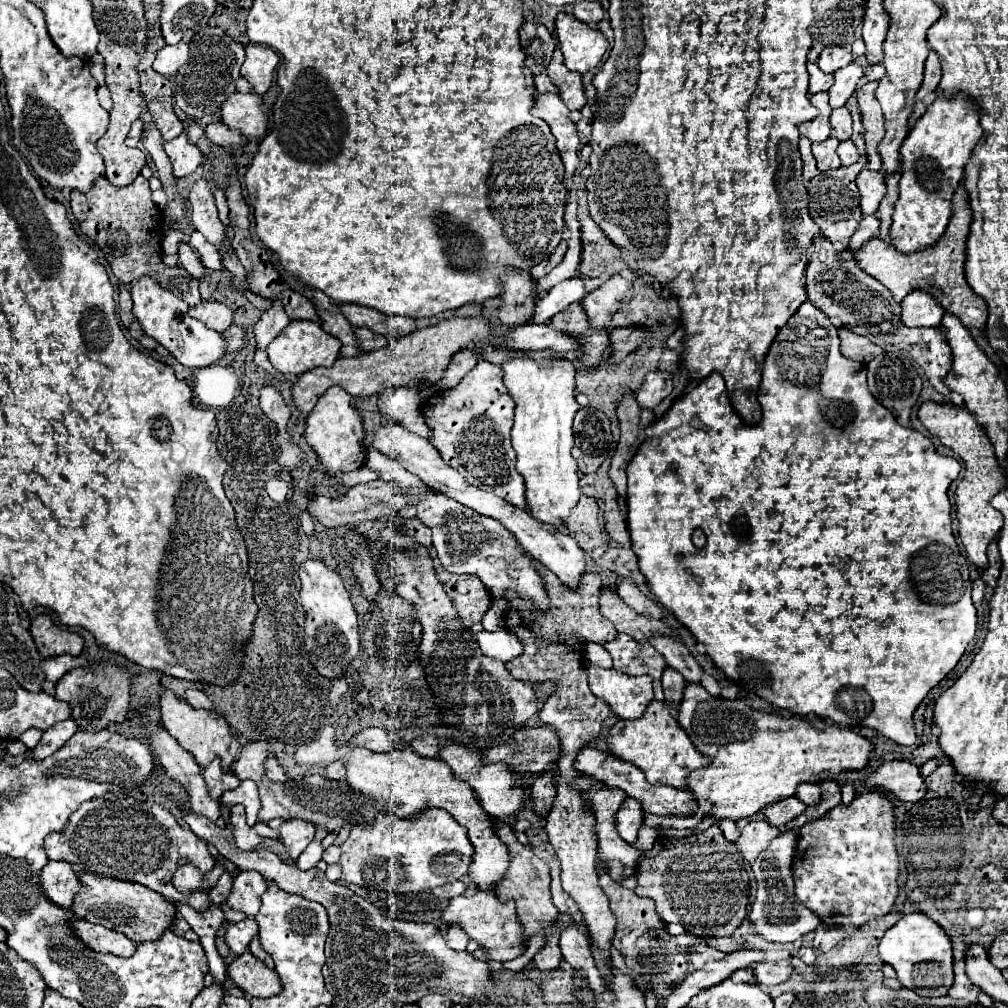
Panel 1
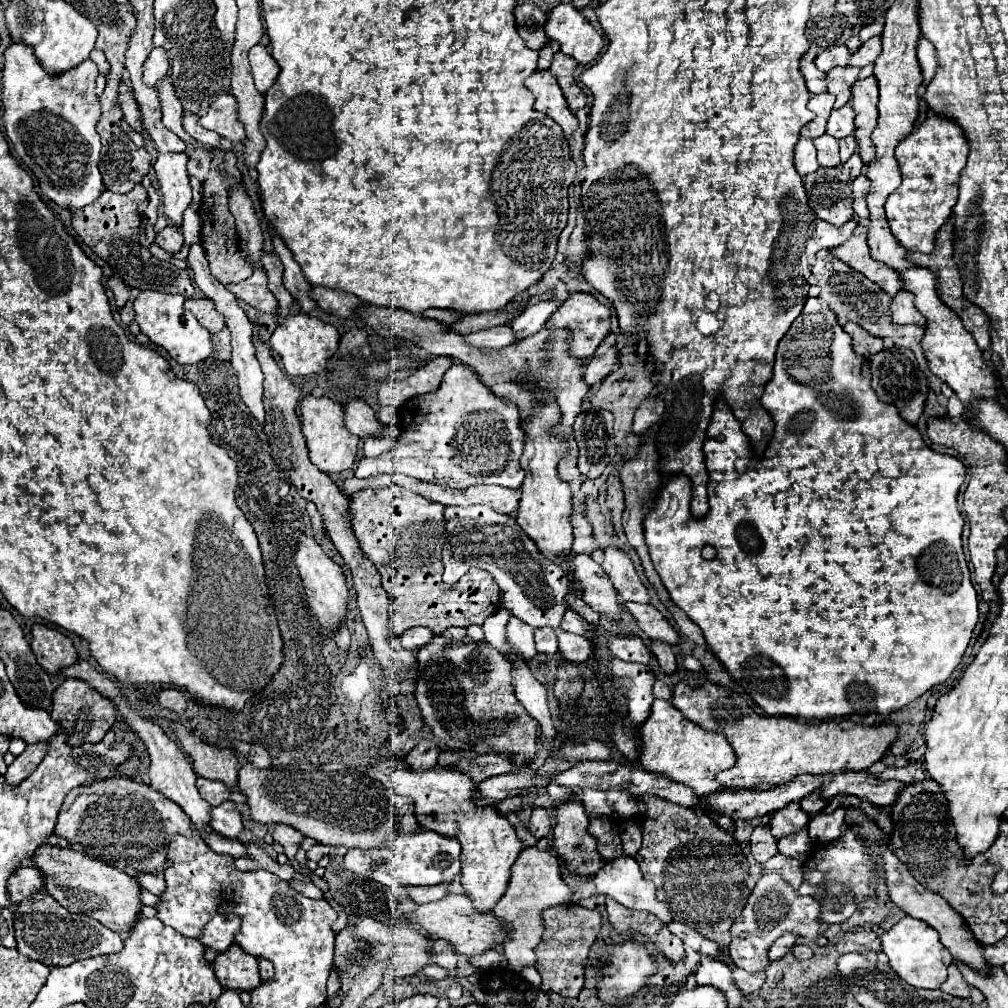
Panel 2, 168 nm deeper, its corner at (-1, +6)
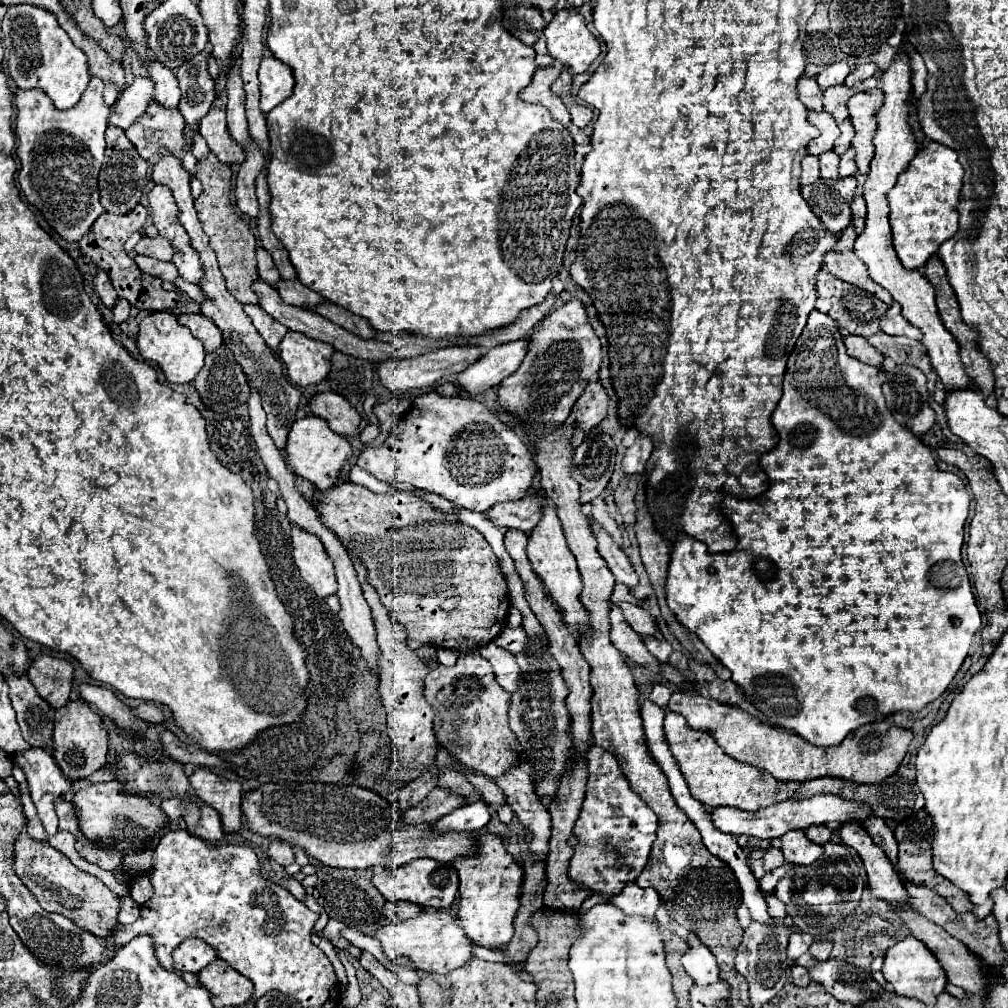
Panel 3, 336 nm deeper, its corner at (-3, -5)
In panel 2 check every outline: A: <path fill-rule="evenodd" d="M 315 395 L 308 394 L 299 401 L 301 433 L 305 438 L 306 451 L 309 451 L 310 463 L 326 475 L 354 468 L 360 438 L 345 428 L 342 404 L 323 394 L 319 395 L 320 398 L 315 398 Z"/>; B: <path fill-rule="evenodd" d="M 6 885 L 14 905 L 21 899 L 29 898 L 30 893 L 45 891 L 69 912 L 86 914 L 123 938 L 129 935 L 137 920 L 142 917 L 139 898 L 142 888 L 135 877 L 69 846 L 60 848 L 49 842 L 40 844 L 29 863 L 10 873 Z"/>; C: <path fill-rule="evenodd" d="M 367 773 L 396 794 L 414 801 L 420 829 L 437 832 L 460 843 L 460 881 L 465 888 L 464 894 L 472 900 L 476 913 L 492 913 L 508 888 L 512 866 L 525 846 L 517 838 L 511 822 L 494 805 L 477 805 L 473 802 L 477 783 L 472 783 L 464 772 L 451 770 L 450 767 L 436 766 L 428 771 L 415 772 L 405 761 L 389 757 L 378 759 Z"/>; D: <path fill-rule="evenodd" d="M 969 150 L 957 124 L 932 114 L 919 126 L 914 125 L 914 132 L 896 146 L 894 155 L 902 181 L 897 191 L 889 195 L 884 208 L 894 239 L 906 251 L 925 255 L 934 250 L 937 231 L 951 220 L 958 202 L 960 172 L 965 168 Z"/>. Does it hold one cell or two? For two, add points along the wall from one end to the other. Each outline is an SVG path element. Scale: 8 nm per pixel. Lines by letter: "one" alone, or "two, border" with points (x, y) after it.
A: one
B: two, border (27, 863), (36, 869), (45, 890)
C: one
D: one

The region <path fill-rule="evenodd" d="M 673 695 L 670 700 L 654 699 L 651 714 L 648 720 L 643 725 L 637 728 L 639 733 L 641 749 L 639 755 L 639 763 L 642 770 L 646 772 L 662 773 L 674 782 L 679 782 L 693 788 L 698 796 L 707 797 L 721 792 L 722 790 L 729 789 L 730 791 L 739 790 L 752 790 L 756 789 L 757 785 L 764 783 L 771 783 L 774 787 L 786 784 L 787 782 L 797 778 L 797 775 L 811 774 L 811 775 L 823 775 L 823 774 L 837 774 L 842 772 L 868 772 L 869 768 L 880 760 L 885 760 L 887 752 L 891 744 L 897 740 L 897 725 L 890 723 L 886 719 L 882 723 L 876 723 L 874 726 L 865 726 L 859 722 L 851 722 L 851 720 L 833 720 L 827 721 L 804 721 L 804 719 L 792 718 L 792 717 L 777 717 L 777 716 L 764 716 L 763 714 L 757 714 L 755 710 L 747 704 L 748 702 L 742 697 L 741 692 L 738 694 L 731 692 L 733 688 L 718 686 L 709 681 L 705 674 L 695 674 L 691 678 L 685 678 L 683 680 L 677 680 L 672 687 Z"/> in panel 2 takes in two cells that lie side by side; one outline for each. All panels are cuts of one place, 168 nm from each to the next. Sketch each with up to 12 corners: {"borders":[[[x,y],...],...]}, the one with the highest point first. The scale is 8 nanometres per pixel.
{"borders":[[[705,674],[670,701],[737,756],[717,783],[868,772],[898,726],[757,714]],[[654,699],[637,731],[639,766],[693,788],[716,776],[737,756],[723,734]]]}

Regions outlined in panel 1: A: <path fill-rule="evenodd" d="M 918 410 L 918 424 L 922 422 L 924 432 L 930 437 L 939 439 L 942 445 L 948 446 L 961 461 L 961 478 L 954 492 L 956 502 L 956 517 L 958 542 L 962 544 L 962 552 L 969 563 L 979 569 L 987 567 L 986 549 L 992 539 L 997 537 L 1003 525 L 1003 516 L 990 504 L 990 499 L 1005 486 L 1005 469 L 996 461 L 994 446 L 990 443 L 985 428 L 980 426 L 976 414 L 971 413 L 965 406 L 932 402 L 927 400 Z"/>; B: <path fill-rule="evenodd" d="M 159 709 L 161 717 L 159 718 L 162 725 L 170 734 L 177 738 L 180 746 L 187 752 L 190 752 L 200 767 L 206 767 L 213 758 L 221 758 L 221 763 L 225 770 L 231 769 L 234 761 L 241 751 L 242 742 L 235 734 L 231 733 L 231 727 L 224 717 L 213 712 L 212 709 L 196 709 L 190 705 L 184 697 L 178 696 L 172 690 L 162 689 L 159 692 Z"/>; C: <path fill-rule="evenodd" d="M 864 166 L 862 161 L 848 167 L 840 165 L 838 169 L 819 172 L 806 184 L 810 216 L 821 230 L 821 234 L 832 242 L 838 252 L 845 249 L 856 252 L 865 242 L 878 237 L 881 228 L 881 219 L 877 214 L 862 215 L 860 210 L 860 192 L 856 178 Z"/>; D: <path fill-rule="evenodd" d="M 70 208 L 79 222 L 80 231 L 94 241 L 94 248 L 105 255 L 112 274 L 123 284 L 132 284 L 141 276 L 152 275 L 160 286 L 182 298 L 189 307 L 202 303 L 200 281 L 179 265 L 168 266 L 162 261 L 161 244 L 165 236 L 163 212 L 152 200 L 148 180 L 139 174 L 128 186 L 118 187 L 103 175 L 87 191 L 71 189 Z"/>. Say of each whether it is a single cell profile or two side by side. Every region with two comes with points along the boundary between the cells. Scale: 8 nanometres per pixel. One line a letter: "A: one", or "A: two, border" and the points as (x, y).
A: one
B: one
C: two, border (863, 215), (850, 238), (849, 248)
D: one

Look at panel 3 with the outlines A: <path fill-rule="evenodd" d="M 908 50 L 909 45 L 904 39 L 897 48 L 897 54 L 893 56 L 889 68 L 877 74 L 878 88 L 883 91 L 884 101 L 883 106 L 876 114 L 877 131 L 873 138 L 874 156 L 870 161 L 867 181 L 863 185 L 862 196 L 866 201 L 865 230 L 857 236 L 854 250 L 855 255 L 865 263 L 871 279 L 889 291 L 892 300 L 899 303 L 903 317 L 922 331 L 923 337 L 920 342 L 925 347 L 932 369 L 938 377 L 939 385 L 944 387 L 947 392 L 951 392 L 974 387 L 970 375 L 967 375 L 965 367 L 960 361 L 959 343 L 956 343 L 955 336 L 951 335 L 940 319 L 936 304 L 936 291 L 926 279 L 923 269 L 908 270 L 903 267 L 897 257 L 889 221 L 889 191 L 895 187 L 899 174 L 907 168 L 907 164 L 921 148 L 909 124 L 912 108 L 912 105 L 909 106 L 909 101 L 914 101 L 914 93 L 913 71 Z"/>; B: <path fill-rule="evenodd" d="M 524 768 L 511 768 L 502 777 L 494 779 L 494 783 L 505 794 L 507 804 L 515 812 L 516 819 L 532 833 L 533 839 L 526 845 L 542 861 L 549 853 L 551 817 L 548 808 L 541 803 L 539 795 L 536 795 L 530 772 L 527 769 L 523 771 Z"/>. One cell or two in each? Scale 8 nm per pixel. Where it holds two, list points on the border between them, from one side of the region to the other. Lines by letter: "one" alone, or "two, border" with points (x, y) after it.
A: one
B: one

